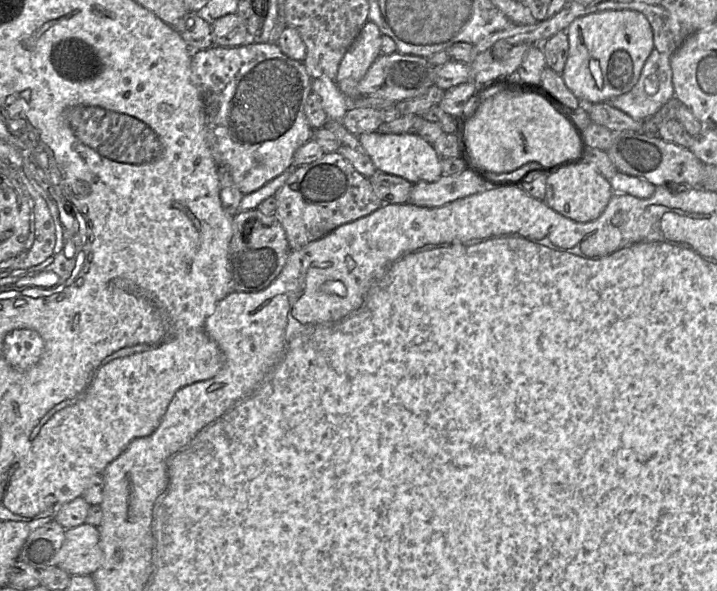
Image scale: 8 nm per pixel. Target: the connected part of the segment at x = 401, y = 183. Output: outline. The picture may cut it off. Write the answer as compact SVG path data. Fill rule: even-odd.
M378 169L368 179L382 204L402 204L409 201L413 187L410 181Z

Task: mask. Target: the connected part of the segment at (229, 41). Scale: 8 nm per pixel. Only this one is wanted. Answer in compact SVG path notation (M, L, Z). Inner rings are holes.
M237 13L211 22L213 44L221 47L241 46L249 40L246 21Z

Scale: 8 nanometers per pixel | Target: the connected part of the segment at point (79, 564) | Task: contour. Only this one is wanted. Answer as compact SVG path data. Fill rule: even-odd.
M88 523L68 528L58 553L58 566L72 575L92 575L103 561L97 527Z

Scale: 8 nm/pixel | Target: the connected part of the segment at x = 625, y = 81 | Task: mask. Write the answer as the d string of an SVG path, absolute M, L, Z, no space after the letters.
M605 10L579 17L566 29L568 58L561 76L583 104L608 102L629 92L638 82L643 66L654 49L653 30L644 14L636 10Z

